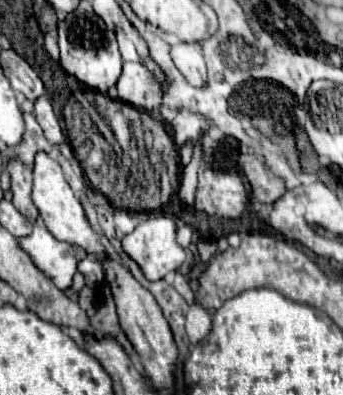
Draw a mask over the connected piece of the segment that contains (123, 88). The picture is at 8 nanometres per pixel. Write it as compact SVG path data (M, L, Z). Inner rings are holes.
M125 62L123 74L117 82L119 100L151 112L161 104L159 84L149 76L149 70L141 62Z

